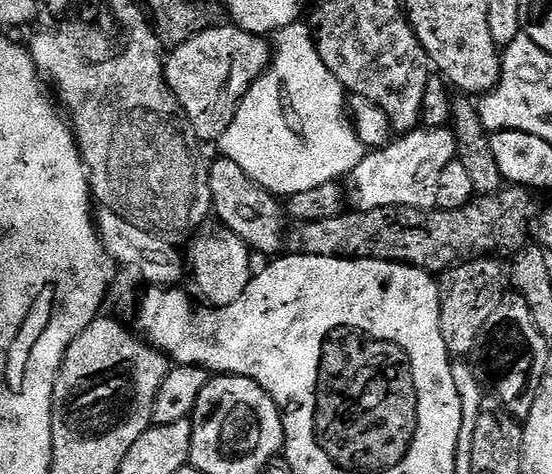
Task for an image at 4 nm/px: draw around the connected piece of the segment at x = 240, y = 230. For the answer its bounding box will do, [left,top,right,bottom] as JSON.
[209,158,288,254]

